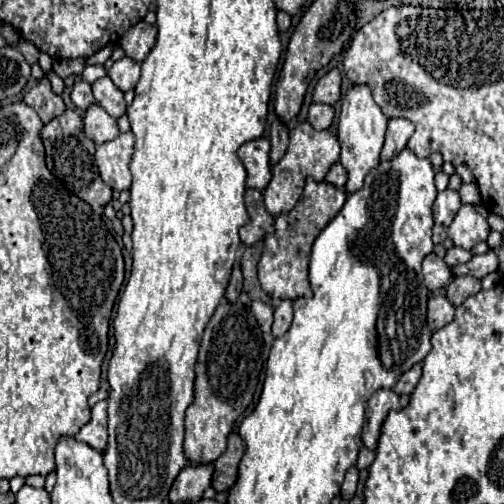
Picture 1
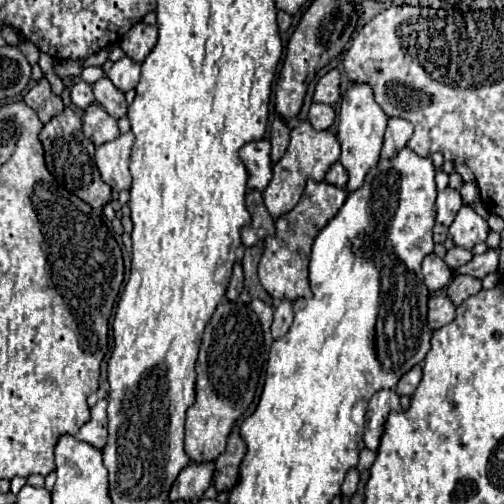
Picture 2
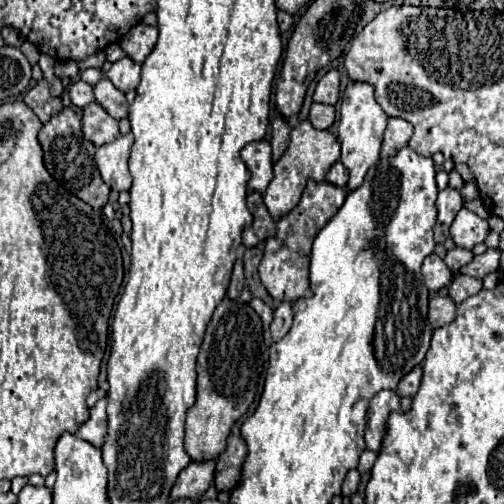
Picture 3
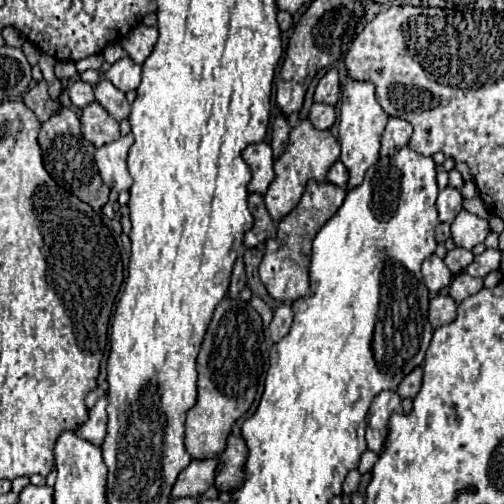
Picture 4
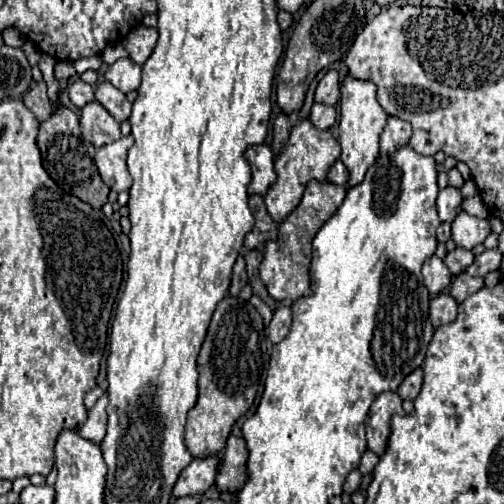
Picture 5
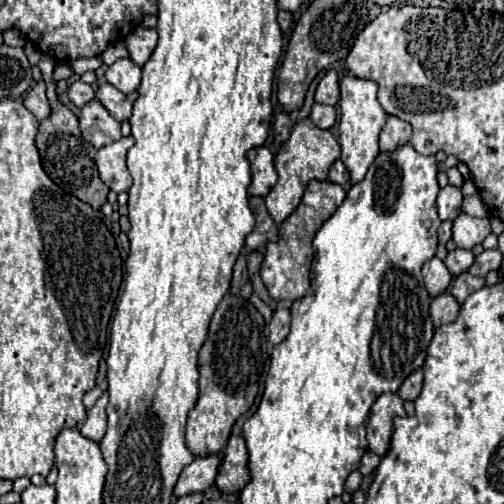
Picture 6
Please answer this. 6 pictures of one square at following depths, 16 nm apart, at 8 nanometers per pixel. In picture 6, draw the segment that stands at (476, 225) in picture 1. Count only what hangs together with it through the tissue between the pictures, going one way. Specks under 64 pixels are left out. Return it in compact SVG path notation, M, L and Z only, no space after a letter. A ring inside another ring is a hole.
M466 212L452 222L452 240L458 248L472 250L476 244L482 244L484 238L490 234L490 220L488 218L474 218Z

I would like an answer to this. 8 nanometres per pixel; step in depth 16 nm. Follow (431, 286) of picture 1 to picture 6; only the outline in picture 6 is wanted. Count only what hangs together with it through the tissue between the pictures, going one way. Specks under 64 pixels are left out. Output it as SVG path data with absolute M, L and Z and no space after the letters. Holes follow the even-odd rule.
M436 256L422 266L422 276L424 276L424 284L426 284L432 298L442 294L452 282L452 274L444 266L444 262L440 258L436 258Z

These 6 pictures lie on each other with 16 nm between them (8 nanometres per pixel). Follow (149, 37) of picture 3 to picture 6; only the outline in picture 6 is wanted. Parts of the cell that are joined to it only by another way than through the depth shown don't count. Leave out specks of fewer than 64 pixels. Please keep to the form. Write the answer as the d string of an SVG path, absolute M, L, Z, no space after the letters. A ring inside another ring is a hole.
M138 26L136 30L132 30L132 32L126 36L126 40L124 40L130 58L132 58L138 66L142 66L142 64L152 56L156 42L158 42L158 32L156 32L156 28L142 28L142 26Z

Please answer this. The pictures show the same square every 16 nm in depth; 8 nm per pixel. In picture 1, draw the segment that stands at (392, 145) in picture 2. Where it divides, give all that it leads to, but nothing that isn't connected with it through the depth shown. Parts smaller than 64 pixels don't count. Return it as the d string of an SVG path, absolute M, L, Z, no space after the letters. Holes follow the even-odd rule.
M392 118L388 122L388 130L386 130L386 142L384 142L384 148L382 148L382 160L392 160L394 156L398 156L410 136L414 134L414 126L410 120L404 120L404 118Z

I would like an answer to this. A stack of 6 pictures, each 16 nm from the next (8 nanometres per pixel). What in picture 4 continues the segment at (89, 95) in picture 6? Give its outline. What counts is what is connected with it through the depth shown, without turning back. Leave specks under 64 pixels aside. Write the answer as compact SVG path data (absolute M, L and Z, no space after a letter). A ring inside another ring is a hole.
M76 80L76 82L68 88L68 92L70 92L72 104L78 106L78 108L84 108L86 104L94 102L94 88L92 88L90 84L82 82L82 80Z

